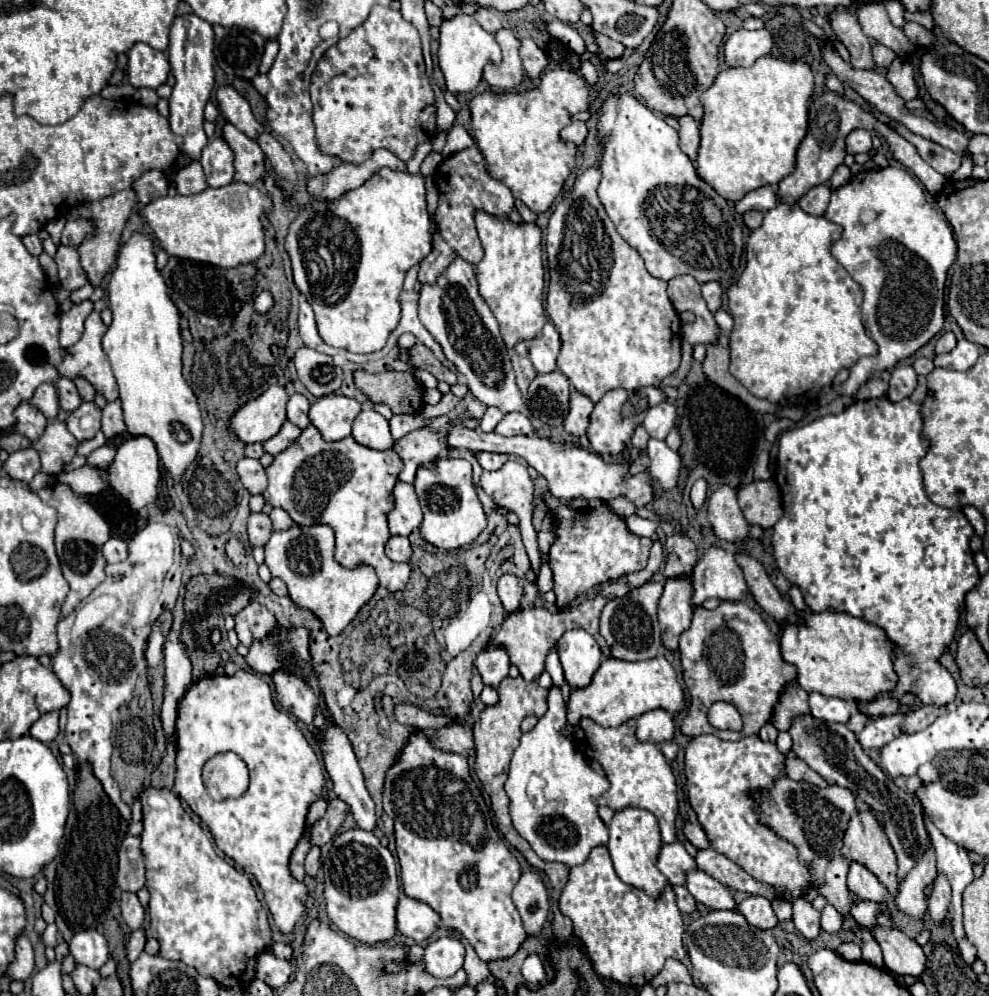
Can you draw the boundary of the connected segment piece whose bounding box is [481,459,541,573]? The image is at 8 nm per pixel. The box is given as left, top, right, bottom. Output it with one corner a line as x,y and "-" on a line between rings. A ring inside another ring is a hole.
509,459
501,469
497,471
483,471
481,475
481,487
483,491
497,503
497,505
503,505
503,507
509,507
513,509
517,515
519,515
519,525
521,525
521,535
523,535
523,543
525,543
525,549
527,549
527,555
531,559
531,565
533,565
533,571
539,573
539,559
541,559
541,551
539,551
539,545
537,545
537,533
531,525
531,513
533,513
533,483
531,483
531,477
527,473
527,467
523,463
519,463
517,459

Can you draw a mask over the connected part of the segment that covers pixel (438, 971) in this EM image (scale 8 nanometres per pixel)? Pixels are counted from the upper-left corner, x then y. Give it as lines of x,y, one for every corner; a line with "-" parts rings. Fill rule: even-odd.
439,937
425,947
425,967
433,977
451,977
463,967
465,947
459,939
453,937

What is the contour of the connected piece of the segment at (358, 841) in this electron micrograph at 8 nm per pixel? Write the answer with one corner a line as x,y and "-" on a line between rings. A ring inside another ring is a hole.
359,827
343,831
333,839
333,847
327,857
329,867
325,869
325,889
323,889
323,899
327,905
327,915
329,919
349,937
361,941
361,943
381,943
387,941
395,935
395,905
401,895
399,881
397,881
397,863
395,857
389,853
387,847
379,843
379,839
371,831
363,831

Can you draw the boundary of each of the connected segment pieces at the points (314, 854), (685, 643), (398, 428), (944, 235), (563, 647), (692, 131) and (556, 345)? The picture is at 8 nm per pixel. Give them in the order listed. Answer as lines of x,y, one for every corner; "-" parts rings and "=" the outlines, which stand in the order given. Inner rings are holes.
311,847
305,859
305,871
309,877
315,877
317,869
319,869
319,847
=
721,601
721,605
711,611
701,605
695,607
691,627
679,639
679,655
683,681
691,699
687,715
681,721
681,733
687,737
713,733
719,739
737,741
747,735
757,735
759,729
771,721
785,687
797,679
797,667
781,659
779,637
771,633
763,617
743,601
-
725,611
731,611
733,617
727,619
727,615
721,615
-
717,701
737,707
743,717
741,733
711,727
707,711
=
393,415
389,419
389,427
391,427
391,435
395,439
401,439
403,435
423,429
427,425
427,421
421,415
=
885,167
885,169
871,169
853,175
847,185
833,189
831,203
827,207
825,217
843,227
841,239
833,243
833,257
863,287
865,297
863,297
861,315
863,315
865,329
869,331
871,339
879,345
879,353
875,357
861,357
851,367
849,379
839,389
825,387
819,397
821,405
833,401
837,395
853,395
871,377
879,375
881,371
893,369
899,361
911,357
917,349
921,349
943,329
945,277
947,277
947,269
957,257
957,245
947,221
943,219
943,215
935,211
935,207
927,203
919,181
907,169
=
585,629
565,631
557,641
557,653
565,671
565,679
571,687
589,685
593,673
603,661
603,653
595,637
=
681,117
679,119
681,123
681,129
679,129
679,145
681,145
681,151
685,151
685,155
695,161
697,159
697,151
699,151
699,125
689,119
689,117
=
547,321
543,333
529,341
529,361
533,363
537,373
551,373
557,369
555,359
559,355
559,349
561,349
559,333
553,327
553,323

